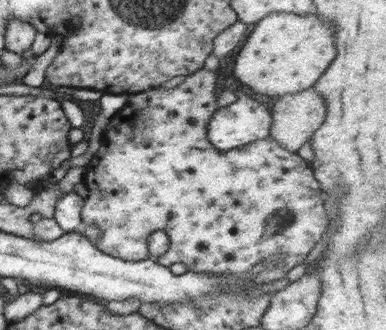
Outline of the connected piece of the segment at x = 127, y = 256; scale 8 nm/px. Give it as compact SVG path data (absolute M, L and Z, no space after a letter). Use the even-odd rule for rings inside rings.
M198 69L198 71L196 70L192 74L188 74L188 77L182 83L171 89L159 90L154 87L139 93L129 94L127 103L111 118L107 130L103 133L100 149L86 167L87 170L82 183L90 194L85 199L81 211L81 221L83 227L94 225L94 227L100 229L99 240L95 244L98 249L104 252L104 254L109 254L125 261L136 262L148 259L150 256L148 251L148 236L152 232L162 230L167 233L170 240L169 249L163 255L158 256L157 259L157 263L162 266L170 267L172 264L176 264L176 262L182 262L190 272L228 273L241 279L250 277L256 285L272 283L274 280L285 278L292 268L302 264L308 253L320 240L324 231L327 230L327 220L324 216L324 194L314 177L311 164L300 158L296 153L284 150L280 146L280 143L276 139L271 138L271 136L254 141L250 147L242 149L220 151L212 146L207 137L207 126L216 109L219 108L216 96L217 76L217 71ZM277 254L285 256L283 262L266 267L259 273L252 273L256 265L267 262L271 256L277 256Z

